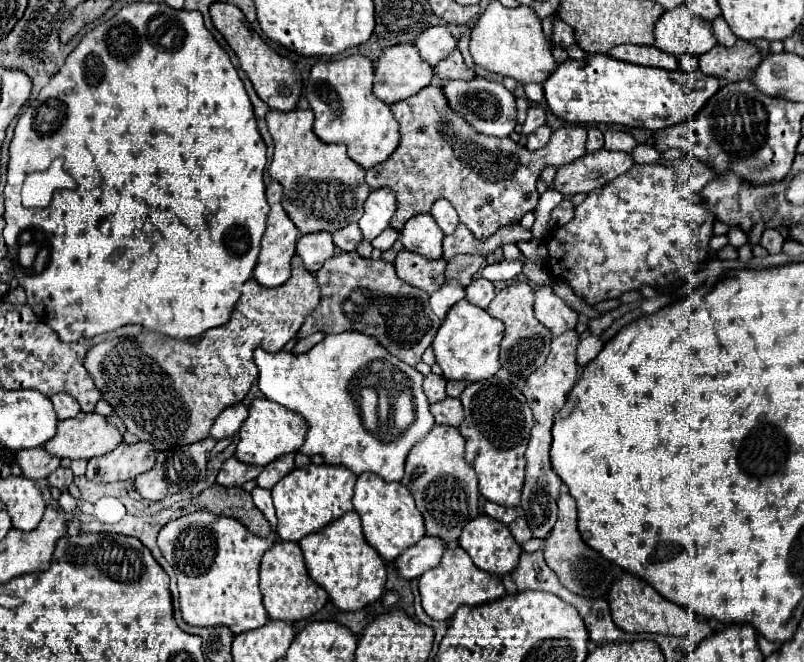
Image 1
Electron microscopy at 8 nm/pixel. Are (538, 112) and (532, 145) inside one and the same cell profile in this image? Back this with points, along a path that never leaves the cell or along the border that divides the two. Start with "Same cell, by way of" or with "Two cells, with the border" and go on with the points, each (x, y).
Two cells, with the border (526, 138), (527, 135), (534, 133), (539, 127), (542, 127), (546, 124)

